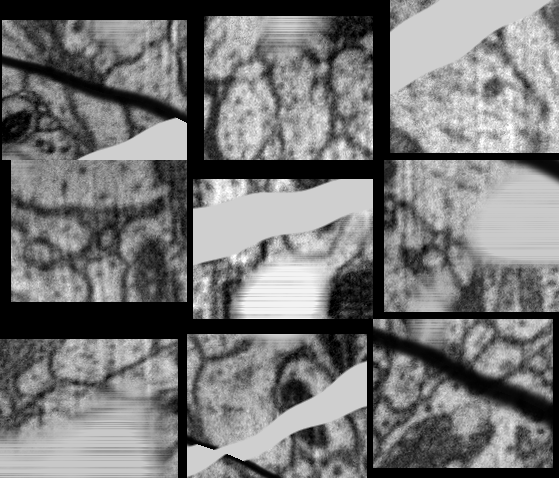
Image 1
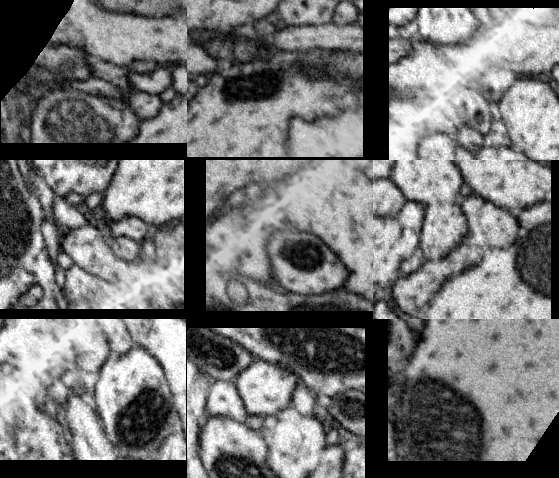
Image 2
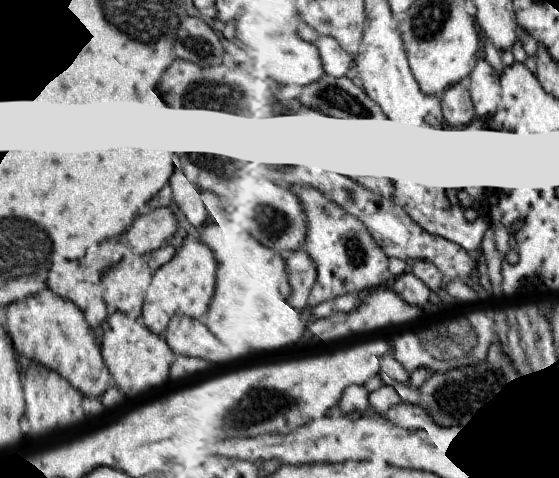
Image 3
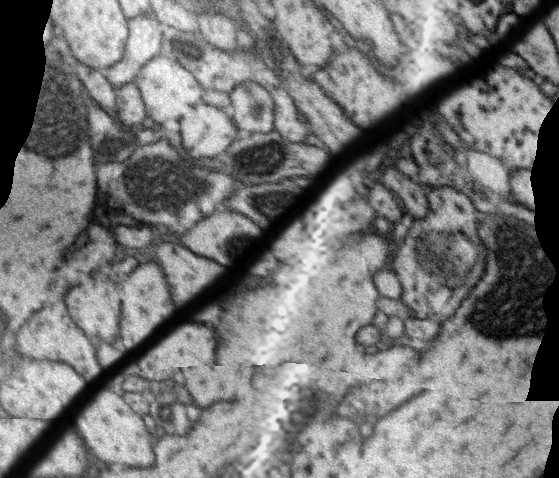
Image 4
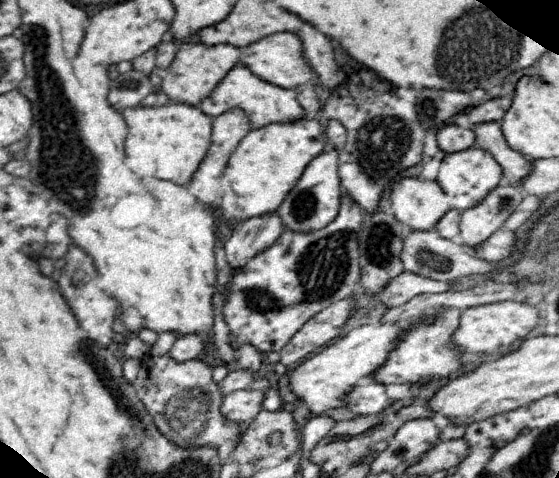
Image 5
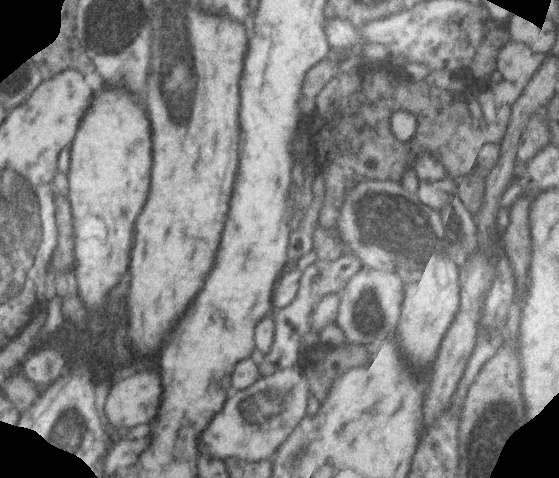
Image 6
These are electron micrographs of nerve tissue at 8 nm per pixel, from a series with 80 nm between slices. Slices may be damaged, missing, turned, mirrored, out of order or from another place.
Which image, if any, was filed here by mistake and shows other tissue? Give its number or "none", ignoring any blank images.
6

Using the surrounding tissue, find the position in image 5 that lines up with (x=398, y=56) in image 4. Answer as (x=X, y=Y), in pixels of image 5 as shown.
(x=464, y=406)

